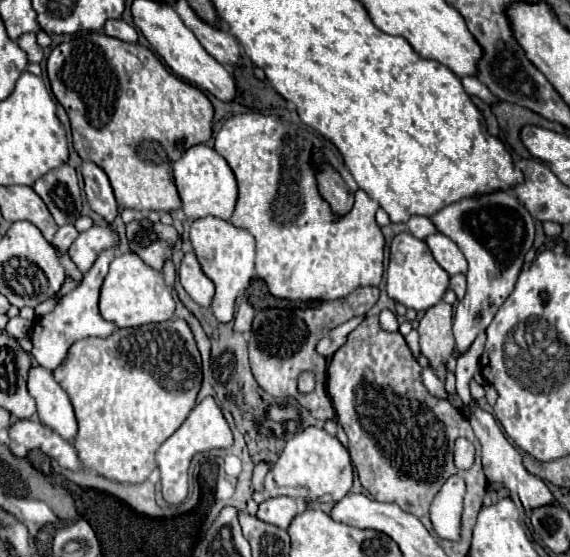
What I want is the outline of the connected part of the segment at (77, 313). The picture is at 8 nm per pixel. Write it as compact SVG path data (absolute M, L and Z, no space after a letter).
M110 248L110 250L104 250L98 260L94 262L94 266L88 270L88 274L84 276L84 280L80 282L80 286L76 290L72 290L70 294L66 294L64 298L60 298L58 306L54 308L54 312L42 316L36 320L34 324L34 330L32 330L32 358L48 368L48 370L54 370L56 366L60 366L60 362L64 360L68 348L72 346L72 342L80 340L80 338L88 338L88 336L100 336L100 338L106 338L110 336L116 326L106 322L100 314L98 314L98 294L100 294L100 286L104 282L104 276L108 274L108 266L112 262L112 258L116 256L116 250Z

